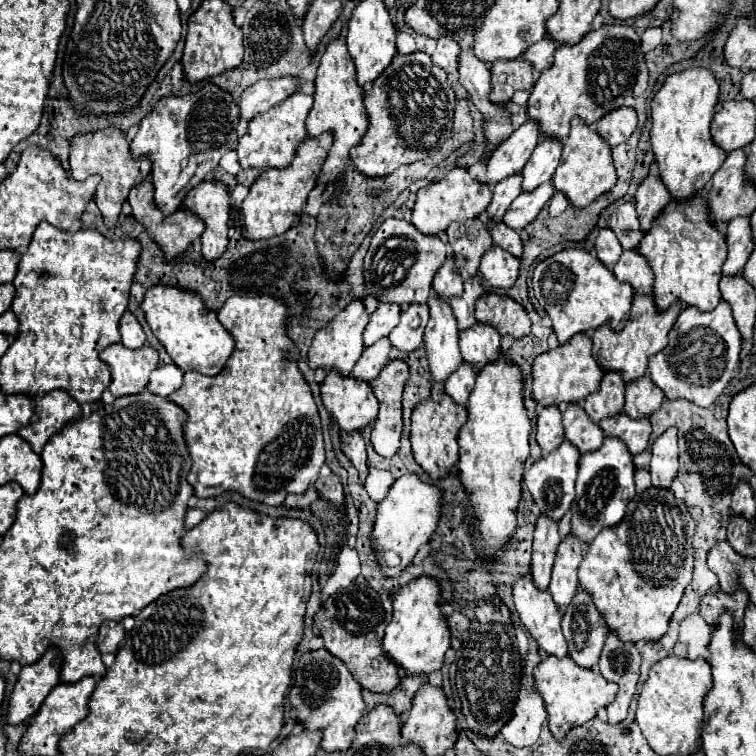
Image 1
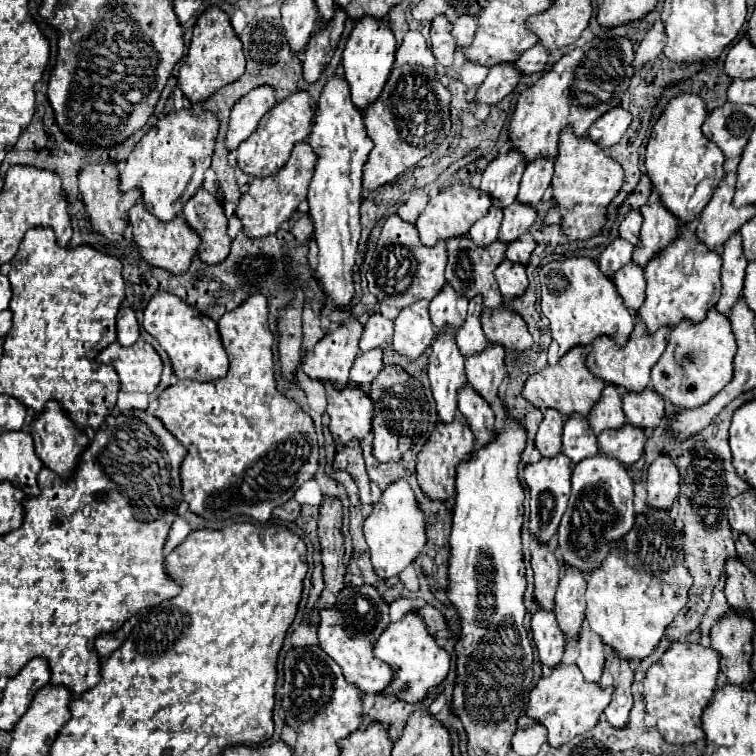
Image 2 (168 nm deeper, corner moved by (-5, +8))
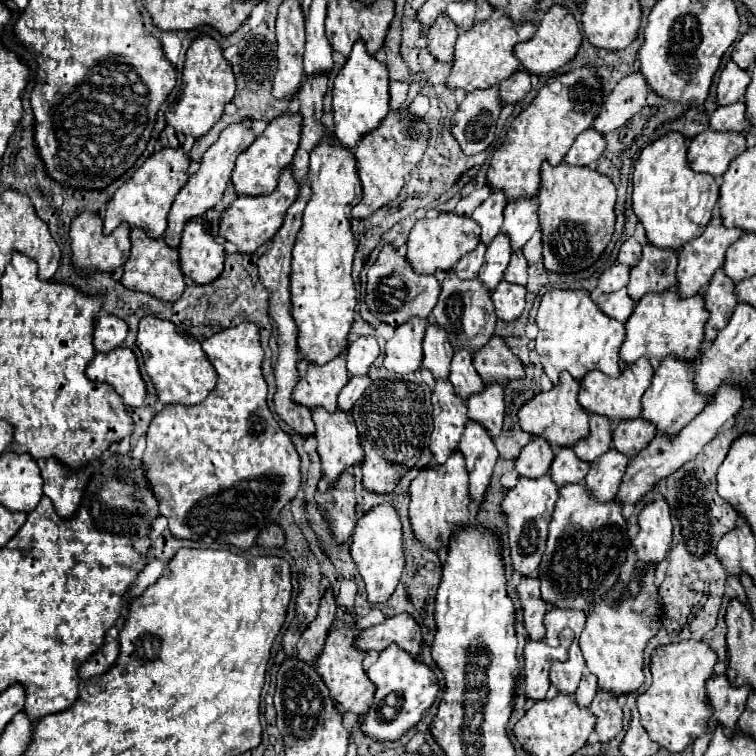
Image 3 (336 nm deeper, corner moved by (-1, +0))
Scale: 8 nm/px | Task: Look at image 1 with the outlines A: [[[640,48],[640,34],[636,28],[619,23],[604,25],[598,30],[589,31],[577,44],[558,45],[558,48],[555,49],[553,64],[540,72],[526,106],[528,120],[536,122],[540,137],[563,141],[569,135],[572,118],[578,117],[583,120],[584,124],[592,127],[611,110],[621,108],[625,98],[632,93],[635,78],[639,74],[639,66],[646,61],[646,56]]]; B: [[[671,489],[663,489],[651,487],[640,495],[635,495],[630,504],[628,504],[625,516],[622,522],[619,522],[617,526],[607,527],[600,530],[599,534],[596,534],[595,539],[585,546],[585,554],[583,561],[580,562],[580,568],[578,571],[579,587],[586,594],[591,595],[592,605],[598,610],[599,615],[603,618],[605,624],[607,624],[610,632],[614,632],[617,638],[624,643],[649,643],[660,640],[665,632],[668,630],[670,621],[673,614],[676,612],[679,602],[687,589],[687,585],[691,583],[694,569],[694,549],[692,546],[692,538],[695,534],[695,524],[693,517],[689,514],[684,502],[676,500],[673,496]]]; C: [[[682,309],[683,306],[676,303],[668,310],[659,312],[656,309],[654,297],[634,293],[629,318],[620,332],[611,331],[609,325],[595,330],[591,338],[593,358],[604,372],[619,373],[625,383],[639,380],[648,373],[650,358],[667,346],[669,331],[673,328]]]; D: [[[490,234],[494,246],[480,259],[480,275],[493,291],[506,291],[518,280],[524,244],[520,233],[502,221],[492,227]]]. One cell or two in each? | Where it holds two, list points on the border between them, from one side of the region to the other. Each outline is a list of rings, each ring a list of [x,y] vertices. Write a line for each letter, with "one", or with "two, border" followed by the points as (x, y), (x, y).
A: one
B: one
C: one
D: two, border (494, 245), (496, 244), (502, 249), (509, 251), (519, 259)

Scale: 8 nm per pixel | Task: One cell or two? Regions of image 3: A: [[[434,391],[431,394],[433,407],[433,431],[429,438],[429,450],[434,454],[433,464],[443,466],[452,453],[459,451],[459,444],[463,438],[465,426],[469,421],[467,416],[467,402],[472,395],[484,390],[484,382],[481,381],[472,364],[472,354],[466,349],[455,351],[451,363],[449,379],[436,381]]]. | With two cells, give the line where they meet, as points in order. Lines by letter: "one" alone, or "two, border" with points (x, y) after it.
A: two, border (449, 379), (455, 393), (466, 403)

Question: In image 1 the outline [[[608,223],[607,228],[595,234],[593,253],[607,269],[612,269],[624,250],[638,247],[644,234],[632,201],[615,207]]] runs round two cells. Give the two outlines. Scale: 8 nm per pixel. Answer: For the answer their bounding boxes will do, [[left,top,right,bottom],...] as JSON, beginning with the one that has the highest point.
[[608,201,643,250],[593,228,624,269]]

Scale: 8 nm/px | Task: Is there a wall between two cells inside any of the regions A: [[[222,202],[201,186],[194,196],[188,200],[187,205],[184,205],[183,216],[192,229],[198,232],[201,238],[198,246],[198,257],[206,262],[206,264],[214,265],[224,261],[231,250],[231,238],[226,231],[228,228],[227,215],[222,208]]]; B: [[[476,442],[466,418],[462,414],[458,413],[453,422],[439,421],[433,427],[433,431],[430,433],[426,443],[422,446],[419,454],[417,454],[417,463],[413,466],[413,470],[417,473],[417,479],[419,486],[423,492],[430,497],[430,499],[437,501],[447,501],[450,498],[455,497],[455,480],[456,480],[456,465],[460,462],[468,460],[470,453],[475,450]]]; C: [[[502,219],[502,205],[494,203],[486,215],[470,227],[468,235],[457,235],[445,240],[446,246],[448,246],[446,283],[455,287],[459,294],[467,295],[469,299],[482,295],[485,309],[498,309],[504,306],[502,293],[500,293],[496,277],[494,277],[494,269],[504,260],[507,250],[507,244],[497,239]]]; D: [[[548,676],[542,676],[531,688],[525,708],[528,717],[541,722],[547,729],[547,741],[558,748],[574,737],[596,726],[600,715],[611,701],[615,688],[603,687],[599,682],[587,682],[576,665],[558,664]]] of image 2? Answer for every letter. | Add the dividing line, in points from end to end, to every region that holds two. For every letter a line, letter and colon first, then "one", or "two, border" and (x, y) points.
A: one
B: one
C: two, border (468, 234), (479, 245), (488, 244), (496, 239)
D: one

